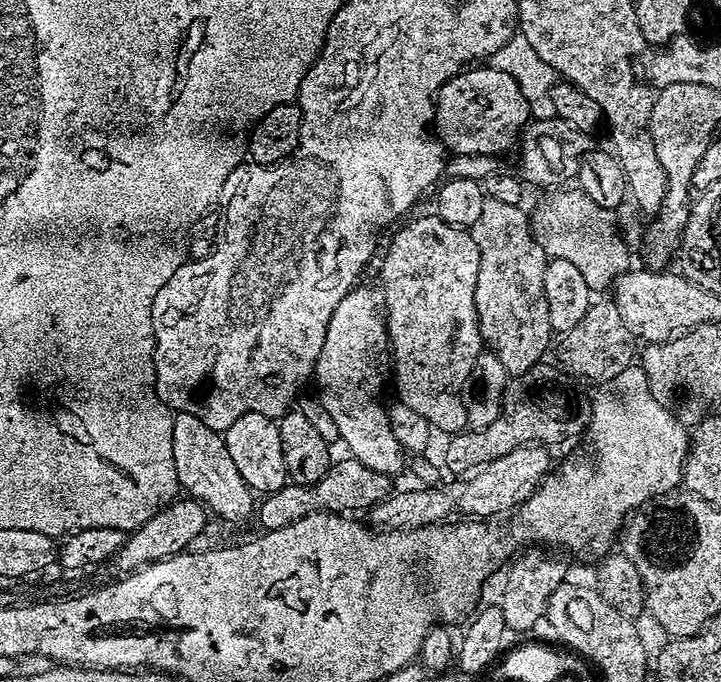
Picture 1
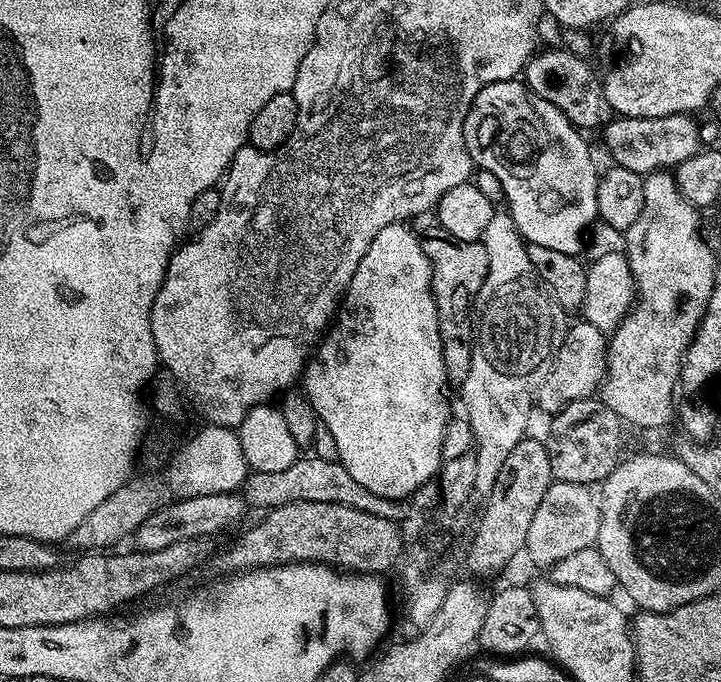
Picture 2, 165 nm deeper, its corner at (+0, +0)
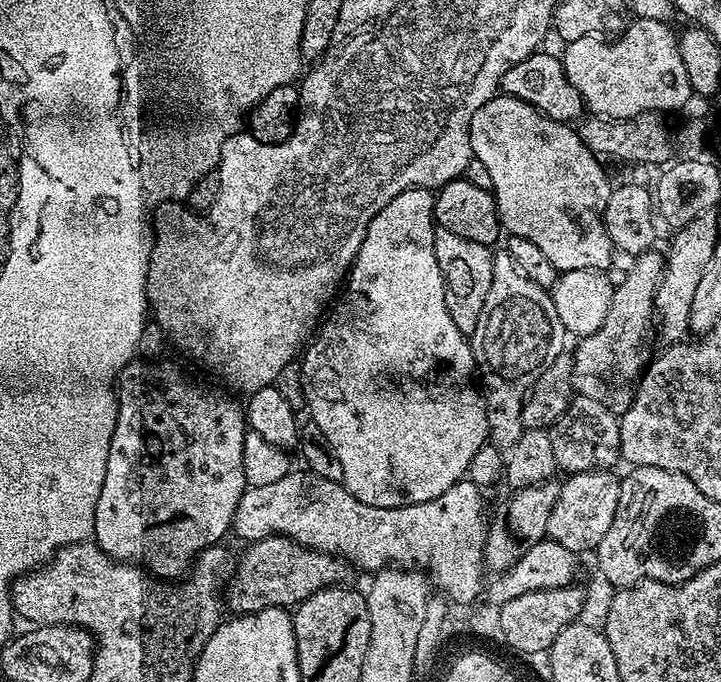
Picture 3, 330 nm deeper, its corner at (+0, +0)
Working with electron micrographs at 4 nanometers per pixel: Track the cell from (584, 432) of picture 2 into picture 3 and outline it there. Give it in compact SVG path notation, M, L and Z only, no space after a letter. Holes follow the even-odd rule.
M577 393L566 410L547 431L554 460L568 474L609 471L620 460L620 422L617 413L610 411L597 399Z

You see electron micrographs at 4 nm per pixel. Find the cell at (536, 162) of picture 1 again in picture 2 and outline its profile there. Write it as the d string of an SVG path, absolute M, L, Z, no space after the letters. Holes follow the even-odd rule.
M686 112L658 118L616 116L602 129L604 148L612 155L611 163L615 167L634 170L634 174L642 177L649 172L675 170L680 163L701 152L700 128L696 119L695 115Z

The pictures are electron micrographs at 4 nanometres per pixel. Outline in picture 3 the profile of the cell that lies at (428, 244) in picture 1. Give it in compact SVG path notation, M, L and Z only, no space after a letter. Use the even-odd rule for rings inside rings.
M437 227L434 234L434 254L438 258L444 279L446 310L450 310L454 326L458 326L458 330L462 330L462 334L470 338L478 326L478 314L482 314L482 305L490 290L493 253L487 244L458 238L458 234L450 234L450 230Z

